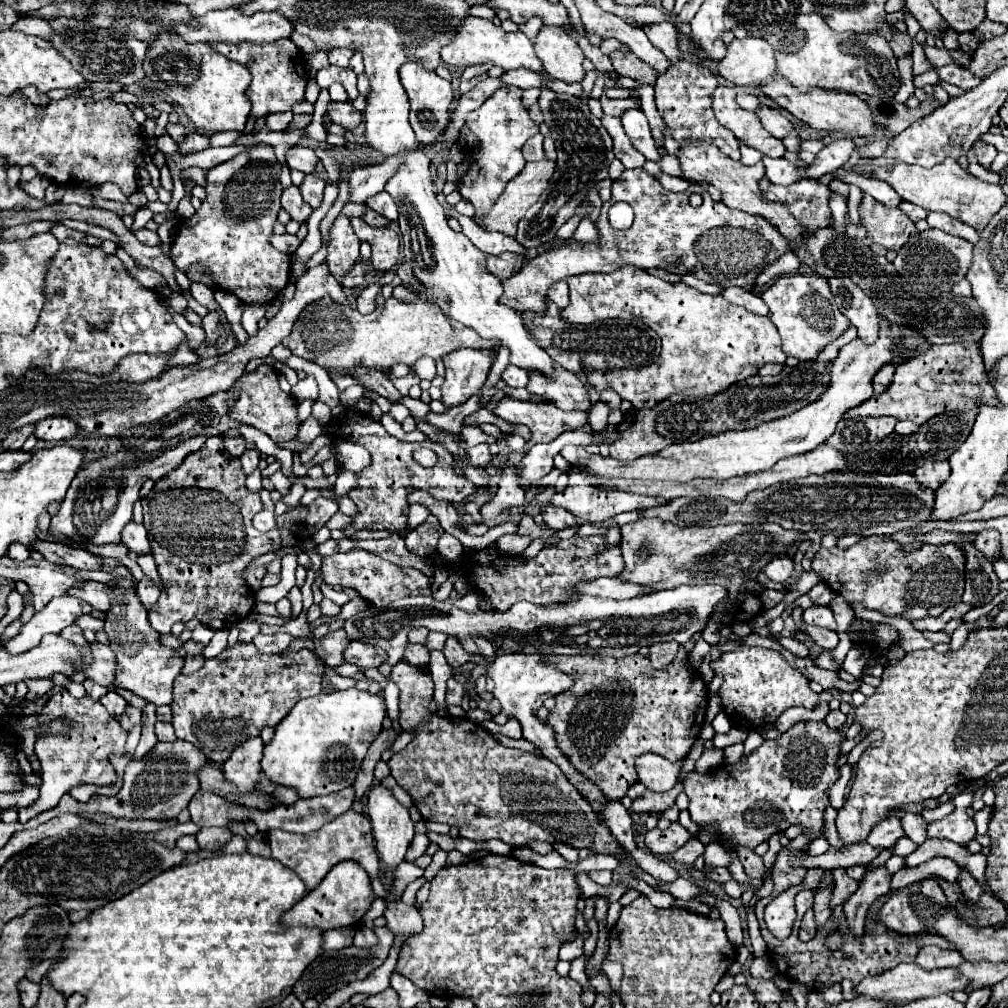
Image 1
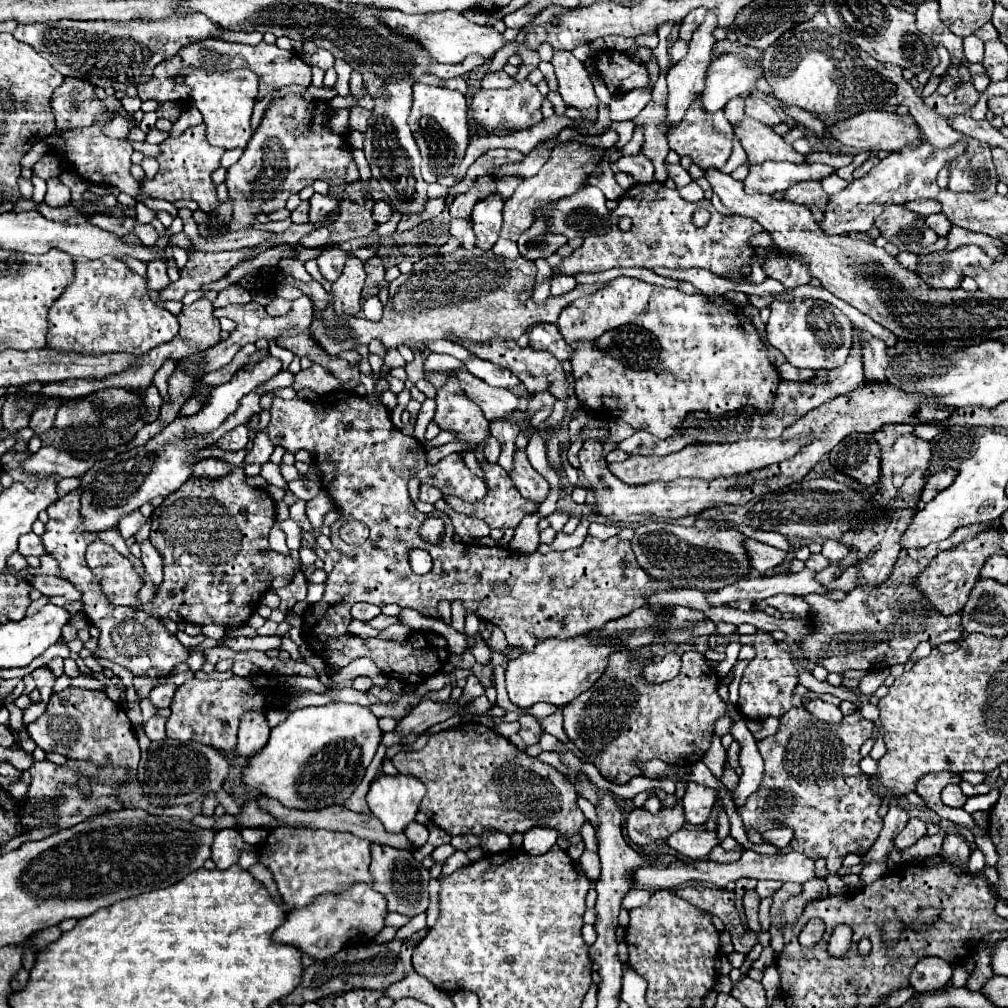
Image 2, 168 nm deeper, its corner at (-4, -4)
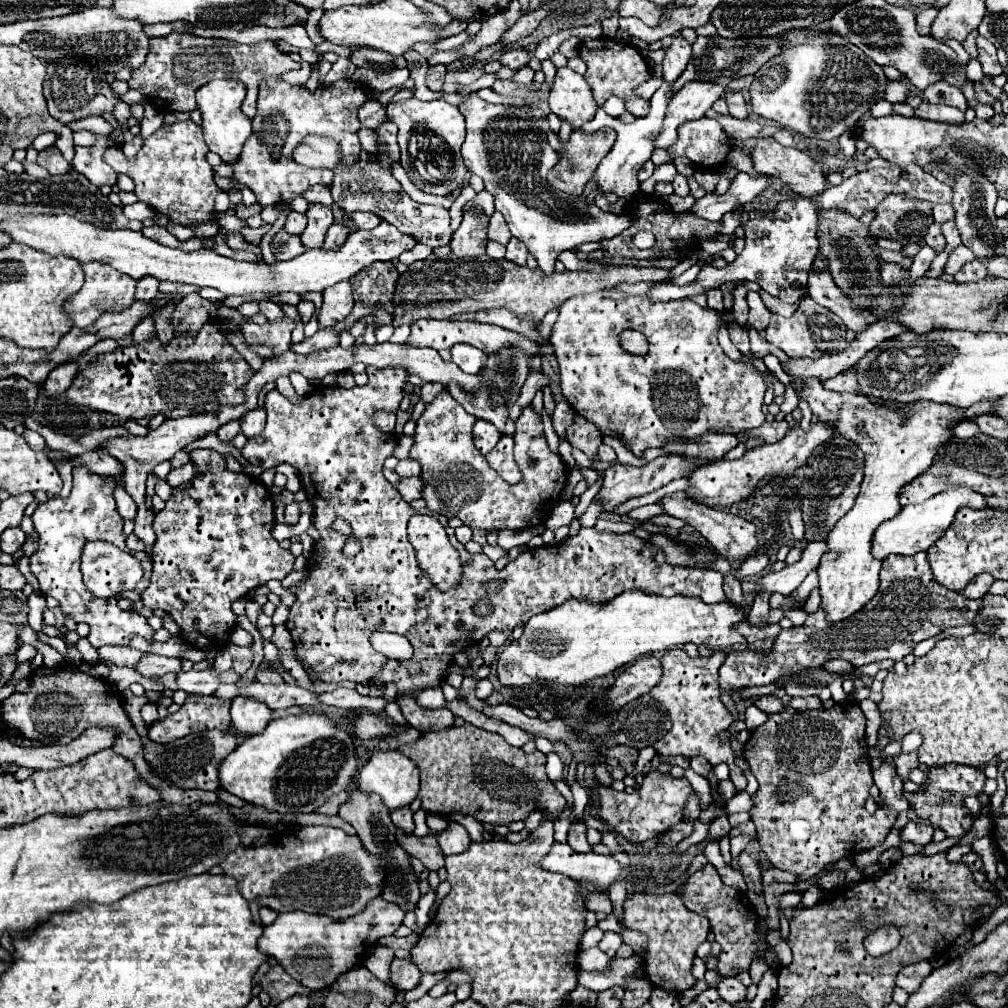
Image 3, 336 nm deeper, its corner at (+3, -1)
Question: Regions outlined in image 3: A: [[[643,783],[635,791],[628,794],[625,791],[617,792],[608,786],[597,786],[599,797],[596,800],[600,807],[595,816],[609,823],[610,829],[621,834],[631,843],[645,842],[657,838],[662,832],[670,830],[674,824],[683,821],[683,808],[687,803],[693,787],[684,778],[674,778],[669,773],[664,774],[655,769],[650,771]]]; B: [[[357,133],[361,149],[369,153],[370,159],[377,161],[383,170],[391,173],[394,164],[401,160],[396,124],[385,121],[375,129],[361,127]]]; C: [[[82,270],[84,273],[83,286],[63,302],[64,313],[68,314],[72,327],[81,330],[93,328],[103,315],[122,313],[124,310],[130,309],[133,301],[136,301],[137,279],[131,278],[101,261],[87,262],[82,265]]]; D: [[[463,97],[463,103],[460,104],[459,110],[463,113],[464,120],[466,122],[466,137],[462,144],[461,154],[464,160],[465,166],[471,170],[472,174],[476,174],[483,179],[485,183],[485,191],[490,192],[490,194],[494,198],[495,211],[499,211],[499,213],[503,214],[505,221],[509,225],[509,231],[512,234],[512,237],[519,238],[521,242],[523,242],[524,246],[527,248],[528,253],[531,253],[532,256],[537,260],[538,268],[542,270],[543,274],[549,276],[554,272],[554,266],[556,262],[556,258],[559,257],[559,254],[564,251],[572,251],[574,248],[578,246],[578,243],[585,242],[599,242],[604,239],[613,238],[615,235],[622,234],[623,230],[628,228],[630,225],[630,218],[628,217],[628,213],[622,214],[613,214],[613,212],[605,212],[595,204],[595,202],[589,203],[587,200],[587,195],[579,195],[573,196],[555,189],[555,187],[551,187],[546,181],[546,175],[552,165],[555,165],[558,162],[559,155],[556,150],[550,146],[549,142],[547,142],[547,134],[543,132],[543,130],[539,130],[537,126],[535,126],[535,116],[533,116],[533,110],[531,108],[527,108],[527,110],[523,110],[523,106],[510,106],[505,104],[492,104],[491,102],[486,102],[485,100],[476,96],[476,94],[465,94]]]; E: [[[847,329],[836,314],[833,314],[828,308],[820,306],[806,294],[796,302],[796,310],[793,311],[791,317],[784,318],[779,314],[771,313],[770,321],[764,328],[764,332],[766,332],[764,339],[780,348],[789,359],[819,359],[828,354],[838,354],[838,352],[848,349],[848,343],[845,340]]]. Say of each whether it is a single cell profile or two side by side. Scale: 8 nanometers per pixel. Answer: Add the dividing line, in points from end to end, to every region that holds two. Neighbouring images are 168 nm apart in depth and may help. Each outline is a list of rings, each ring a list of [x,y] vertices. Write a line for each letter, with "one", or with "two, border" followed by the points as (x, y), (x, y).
A: one
B: two, border (374, 129), (378, 150), (370, 155)
C: one
D: one
E: one

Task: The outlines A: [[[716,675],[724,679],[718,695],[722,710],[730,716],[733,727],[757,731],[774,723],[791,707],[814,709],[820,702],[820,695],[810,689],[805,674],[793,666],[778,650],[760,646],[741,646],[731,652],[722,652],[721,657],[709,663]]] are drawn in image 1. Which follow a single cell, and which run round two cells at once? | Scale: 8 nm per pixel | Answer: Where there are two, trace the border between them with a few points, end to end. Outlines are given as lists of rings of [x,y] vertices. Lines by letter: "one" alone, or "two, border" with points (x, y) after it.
A: one

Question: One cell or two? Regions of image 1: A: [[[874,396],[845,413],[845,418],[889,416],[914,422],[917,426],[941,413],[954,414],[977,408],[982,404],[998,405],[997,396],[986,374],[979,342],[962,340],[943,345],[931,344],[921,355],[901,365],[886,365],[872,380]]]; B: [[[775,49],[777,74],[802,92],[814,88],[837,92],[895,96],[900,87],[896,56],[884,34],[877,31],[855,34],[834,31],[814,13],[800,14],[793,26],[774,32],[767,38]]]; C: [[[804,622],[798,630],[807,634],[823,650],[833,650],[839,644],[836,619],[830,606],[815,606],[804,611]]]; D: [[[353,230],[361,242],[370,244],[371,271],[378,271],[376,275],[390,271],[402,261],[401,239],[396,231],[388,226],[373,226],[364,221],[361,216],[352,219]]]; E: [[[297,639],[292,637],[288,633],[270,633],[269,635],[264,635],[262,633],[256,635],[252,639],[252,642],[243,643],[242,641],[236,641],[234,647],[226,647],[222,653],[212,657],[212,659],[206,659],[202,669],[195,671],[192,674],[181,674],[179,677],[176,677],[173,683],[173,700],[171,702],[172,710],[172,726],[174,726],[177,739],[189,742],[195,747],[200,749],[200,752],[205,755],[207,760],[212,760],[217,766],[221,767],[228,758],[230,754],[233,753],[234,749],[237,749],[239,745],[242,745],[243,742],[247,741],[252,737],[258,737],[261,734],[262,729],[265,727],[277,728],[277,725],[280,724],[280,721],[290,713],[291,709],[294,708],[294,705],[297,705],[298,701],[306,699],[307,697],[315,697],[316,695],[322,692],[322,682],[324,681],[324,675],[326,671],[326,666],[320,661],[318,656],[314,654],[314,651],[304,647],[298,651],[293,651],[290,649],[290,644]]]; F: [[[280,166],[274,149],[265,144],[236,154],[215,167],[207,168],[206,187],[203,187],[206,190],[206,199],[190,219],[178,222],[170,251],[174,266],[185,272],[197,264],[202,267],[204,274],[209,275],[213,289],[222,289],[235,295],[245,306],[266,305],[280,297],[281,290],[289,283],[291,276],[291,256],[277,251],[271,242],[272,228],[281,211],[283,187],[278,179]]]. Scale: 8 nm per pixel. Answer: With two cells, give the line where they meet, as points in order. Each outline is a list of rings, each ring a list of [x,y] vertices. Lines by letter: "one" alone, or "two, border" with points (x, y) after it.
A: two, border (895, 366), (890, 384), (884, 390), (875, 393)
B: one
C: two, border (804, 621), (808, 624), (830, 628), (834, 631)
D: one
E: two, border (253, 641), (255, 646), (262, 652), (276, 652), (288, 647)
F: one

